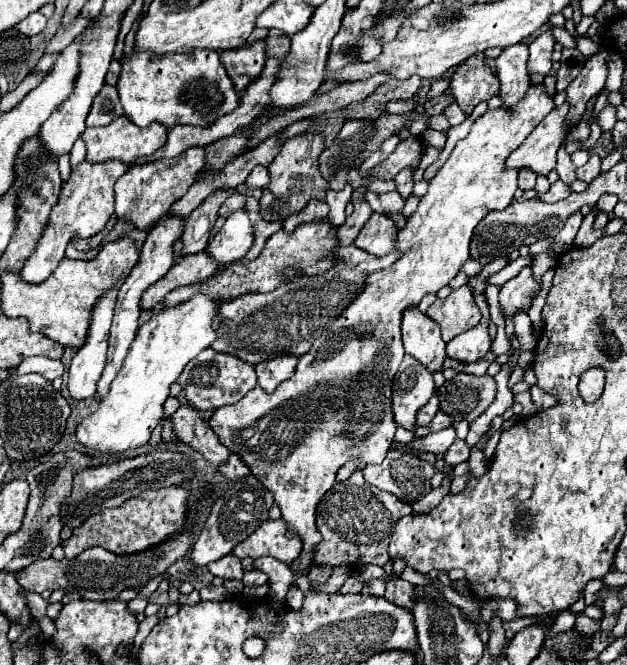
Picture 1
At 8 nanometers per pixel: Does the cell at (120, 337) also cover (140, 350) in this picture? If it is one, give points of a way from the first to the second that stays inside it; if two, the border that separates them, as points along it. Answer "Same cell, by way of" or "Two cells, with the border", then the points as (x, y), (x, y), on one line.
Two cells, with the border (99, 399), (109, 393), (111, 383), (117, 376), (118, 370), (121, 370), (122, 362), (125, 360), (127, 351), (136, 337), (138, 327)

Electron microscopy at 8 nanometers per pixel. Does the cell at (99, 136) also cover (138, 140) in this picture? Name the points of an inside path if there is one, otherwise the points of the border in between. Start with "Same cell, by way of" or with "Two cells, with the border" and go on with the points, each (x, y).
Same cell, by way of (119, 140)

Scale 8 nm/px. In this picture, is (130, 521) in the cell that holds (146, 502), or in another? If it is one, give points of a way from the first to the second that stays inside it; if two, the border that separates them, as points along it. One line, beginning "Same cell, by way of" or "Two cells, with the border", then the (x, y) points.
Same cell, by way of (141, 514)

